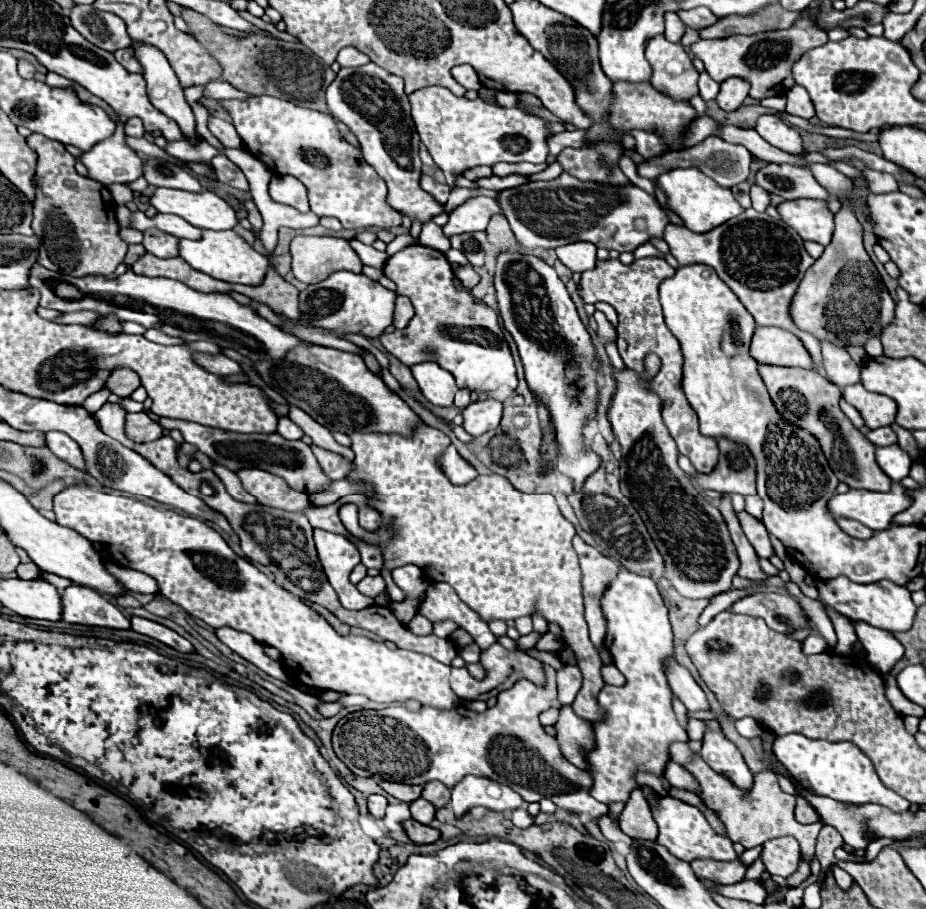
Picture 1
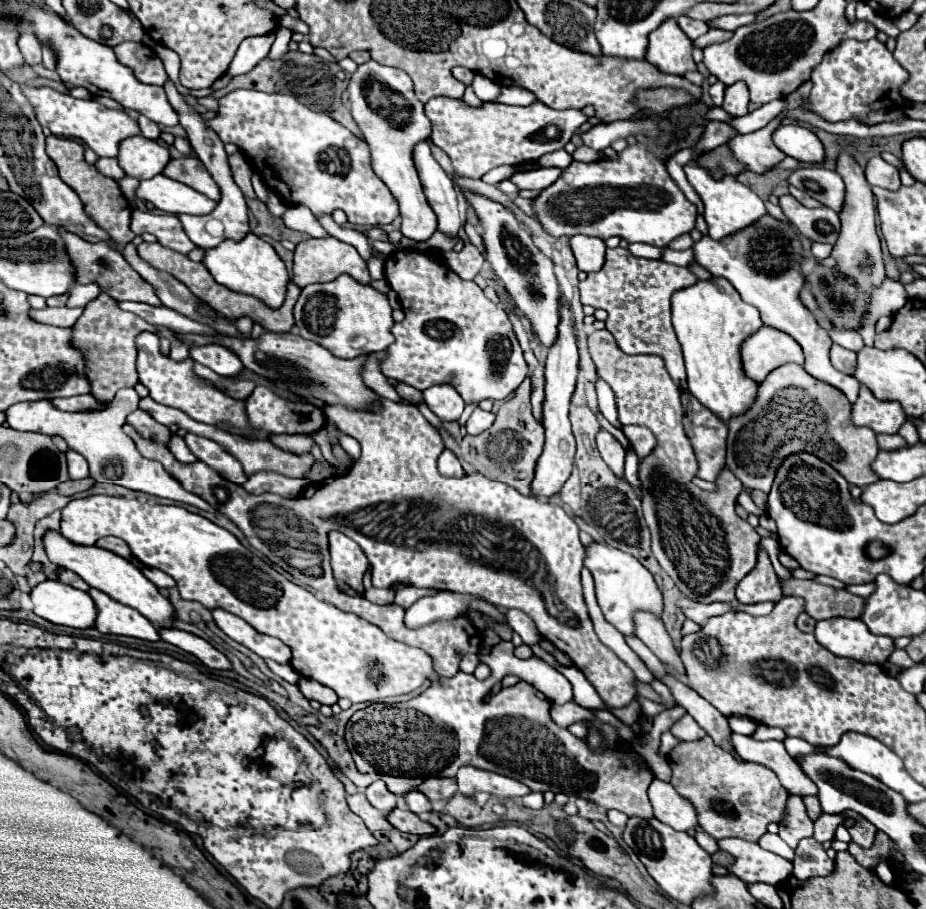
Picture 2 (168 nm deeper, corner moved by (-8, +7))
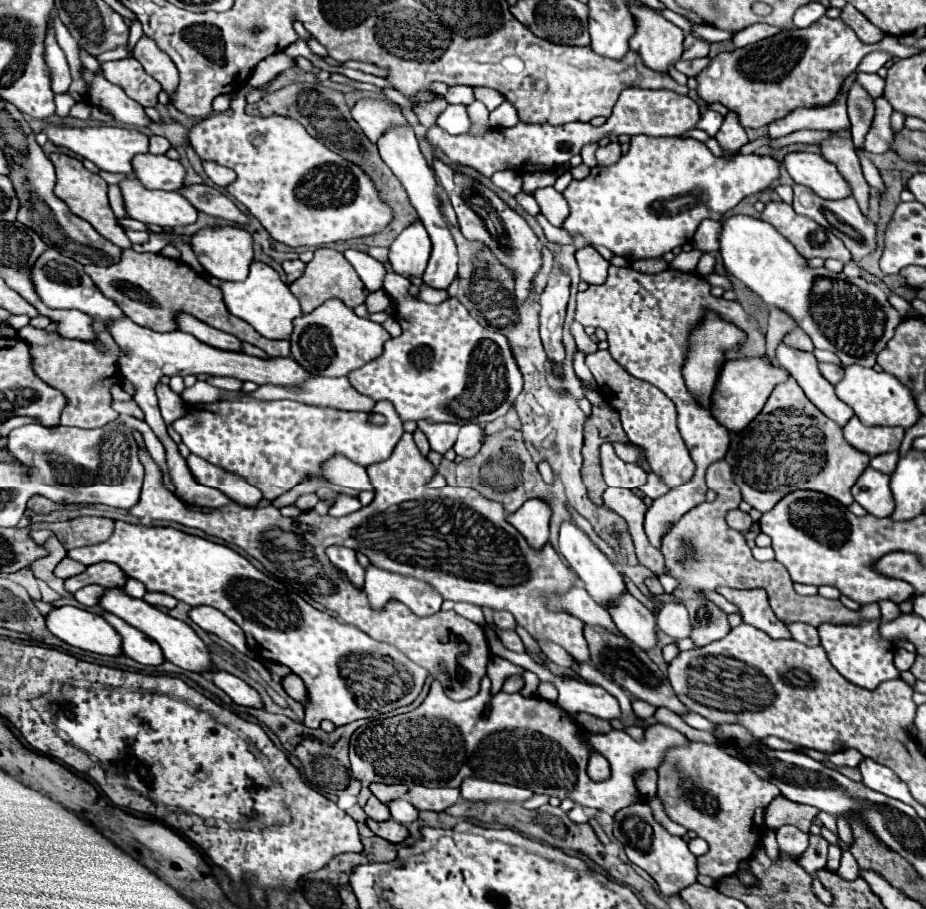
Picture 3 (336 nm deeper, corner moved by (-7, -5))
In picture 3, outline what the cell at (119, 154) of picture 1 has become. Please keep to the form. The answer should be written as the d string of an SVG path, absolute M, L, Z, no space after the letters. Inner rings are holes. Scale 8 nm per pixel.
M142 153L132 159L134 179L146 189L164 189L164 191L178 191L184 183L184 167L178 161L168 159L166 155L152 155Z

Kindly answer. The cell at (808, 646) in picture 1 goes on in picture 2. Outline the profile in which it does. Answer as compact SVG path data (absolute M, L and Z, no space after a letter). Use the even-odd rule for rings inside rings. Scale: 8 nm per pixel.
M825 619L815 625L817 641L837 657L849 657L859 663L877 663L889 659L895 645L891 637L871 635L861 619Z

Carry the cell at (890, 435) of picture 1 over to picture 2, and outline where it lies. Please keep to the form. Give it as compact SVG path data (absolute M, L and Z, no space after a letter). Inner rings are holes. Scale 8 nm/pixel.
M877 435L877 443L883 451L897 451L907 445L901 435Z

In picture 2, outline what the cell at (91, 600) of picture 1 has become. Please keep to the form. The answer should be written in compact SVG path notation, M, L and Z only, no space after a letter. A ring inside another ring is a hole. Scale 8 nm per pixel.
M89 589L89 595L97 603L99 617L95 629L107 635L125 635L143 641L159 641L159 631L151 625L149 619L139 615L135 609L119 605L109 595L97 589Z

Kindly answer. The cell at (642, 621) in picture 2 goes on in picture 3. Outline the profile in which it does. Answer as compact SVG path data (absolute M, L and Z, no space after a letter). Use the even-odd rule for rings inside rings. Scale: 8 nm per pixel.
M630 593L622 597L622 601L614 605L614 609L610 609L610 615L616 627L622 631L622 635L640 649L648 651L658 643L654 613L648 607L644 607L638 599L634 599Z

